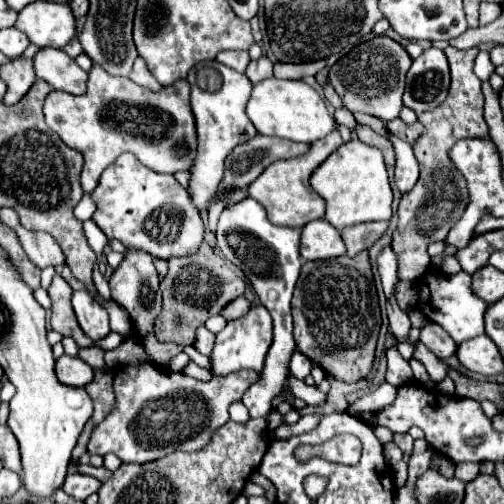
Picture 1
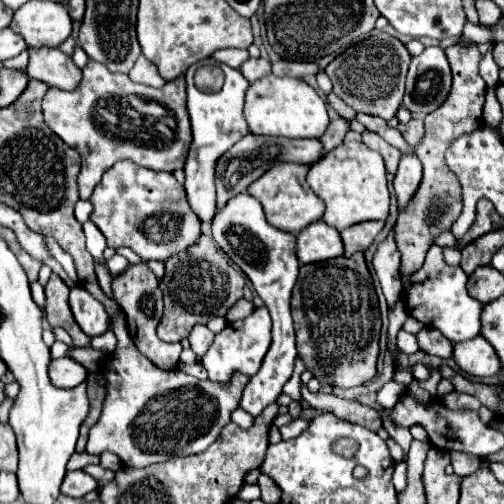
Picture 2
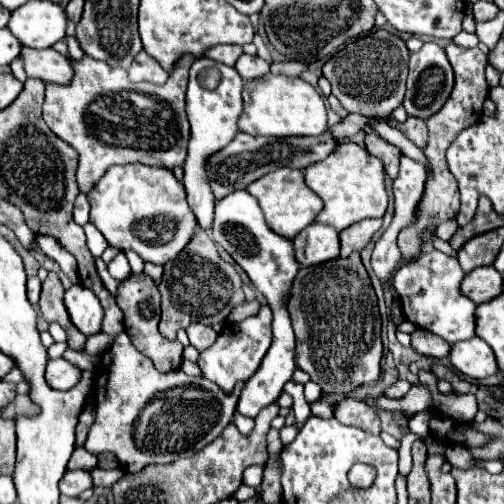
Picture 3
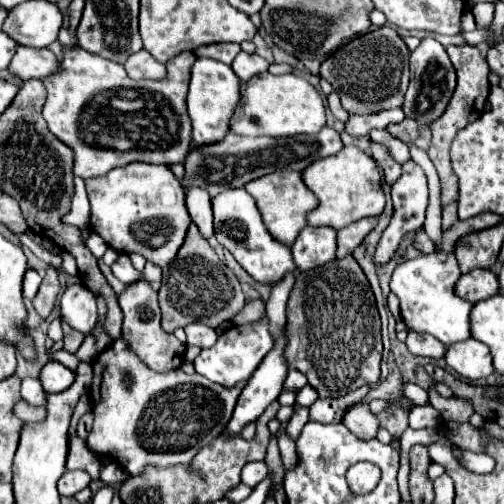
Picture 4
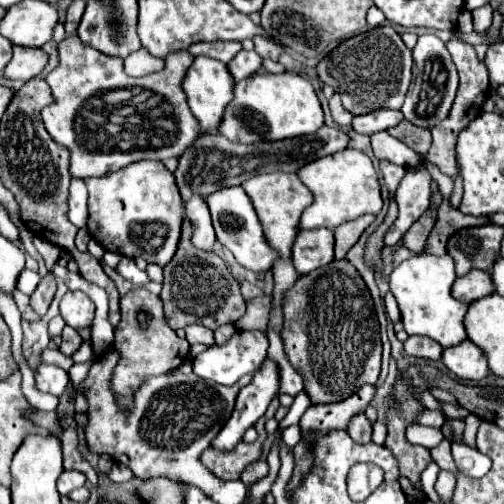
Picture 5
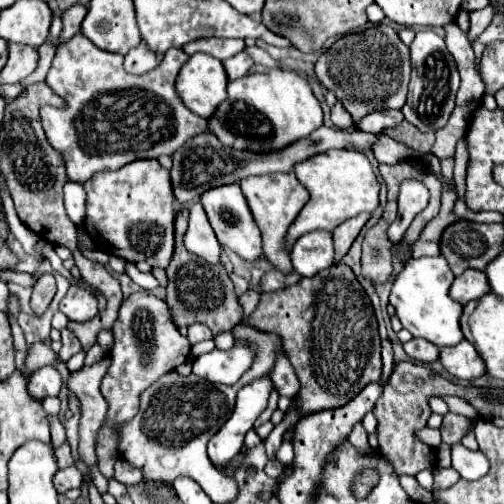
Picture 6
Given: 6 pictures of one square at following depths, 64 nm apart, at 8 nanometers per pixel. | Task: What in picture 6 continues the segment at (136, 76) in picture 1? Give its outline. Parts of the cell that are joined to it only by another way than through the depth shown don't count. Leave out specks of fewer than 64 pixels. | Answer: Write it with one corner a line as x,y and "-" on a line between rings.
140,42
138,48
132,48
132,52
128,52
124,56
124,70
128,74
140,76
140,74
154,70
160,62
162,62
162,56
156,56
156,52
148,50
148,46
144,42

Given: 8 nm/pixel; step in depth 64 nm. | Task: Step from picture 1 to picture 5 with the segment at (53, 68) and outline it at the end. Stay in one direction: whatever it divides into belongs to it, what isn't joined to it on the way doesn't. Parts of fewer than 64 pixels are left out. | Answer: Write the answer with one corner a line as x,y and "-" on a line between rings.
14,46
14,56
4,68
4,76
10,80
30,80
38,76
48,64
48,54
42,48

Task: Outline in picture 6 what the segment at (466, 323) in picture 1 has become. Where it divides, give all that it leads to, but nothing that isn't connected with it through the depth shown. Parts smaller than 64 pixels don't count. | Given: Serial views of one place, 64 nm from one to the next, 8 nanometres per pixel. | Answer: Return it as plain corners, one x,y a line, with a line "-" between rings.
444,256
434,258
410,258
404,268
394,276
392,292
390,292
390,304
396,308
396,314
402,322
402,326
418,338
426,338
428,342
444,348
444,346
456,346
464,340
464,334
460,330
460,316
462,316
462,304
454,302
448,296
450,284
454,280
454,274
444,260

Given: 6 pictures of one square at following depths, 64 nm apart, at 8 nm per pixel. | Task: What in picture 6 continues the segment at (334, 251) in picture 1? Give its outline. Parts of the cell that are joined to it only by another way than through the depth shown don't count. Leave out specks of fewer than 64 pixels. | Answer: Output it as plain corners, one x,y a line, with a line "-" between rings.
314,230
302,234
292,246
292,264
300,276
314,276
320,270
332,266
332,234
326,230

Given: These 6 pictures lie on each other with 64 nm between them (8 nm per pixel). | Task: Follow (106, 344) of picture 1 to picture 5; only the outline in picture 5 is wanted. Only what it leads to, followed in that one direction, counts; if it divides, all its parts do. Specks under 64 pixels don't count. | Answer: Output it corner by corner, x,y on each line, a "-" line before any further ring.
84,342
76,352
74,352
74,362
90,362
94,358
94,352
92,352
92,346
90,342

